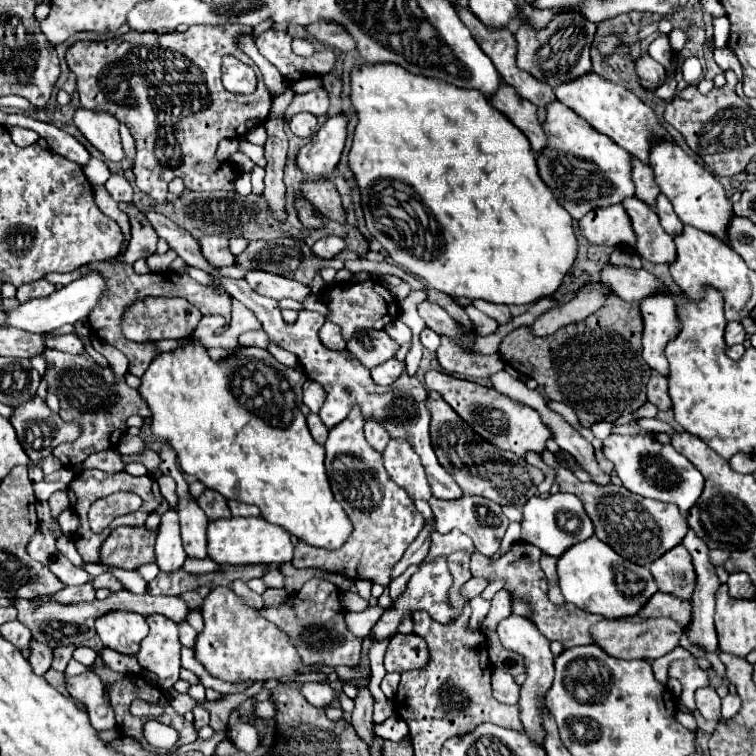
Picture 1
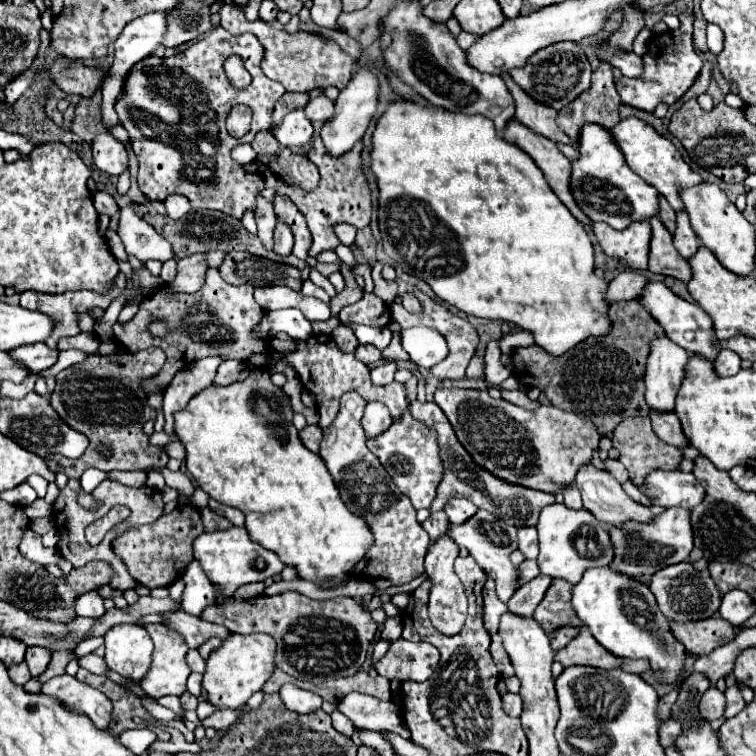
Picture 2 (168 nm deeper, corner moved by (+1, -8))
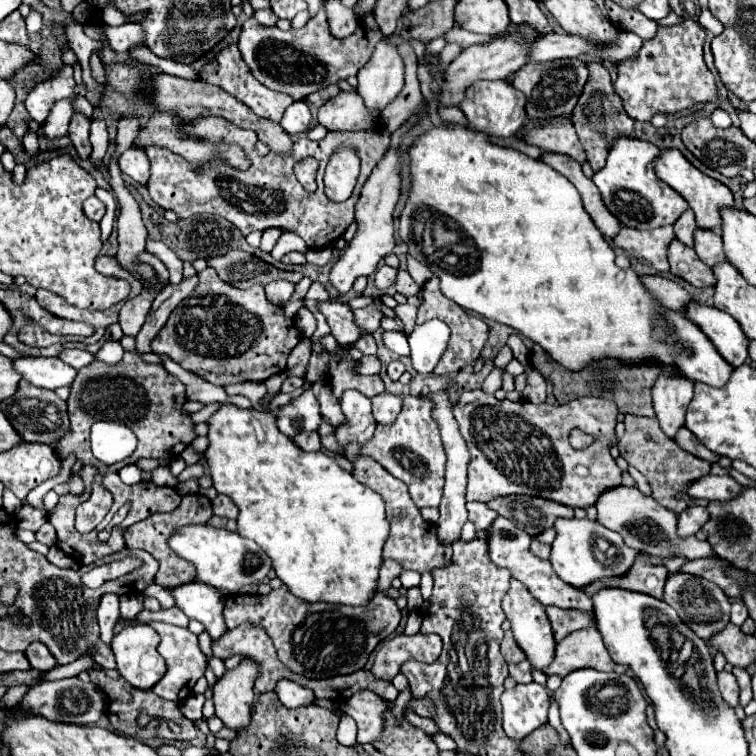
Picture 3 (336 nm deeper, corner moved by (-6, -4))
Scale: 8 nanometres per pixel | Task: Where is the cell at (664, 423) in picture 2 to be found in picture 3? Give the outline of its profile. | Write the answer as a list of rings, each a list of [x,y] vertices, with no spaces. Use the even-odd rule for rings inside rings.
[[[681,428],[681,430],[677,432],[675,442],[677,442],[683,450],[687,450],[689,454],[693,454],[693,456],[697,456],[697,458],[701,458],[701,460],[707,460],[709,464],[719,462],[719,456],[717,456],[715,452],[707,450],[707,448],[705,448],[705,446],[687,430],[687,428]]]

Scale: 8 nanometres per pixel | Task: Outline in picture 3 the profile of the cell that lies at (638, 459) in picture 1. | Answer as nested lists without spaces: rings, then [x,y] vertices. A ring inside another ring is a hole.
[[[729,474],[725,476],[705,476],[697,482],[693,482],[689,488],[687,488],[687,494],[695,500],[733,500],[735,496],[739,496],[739,492],[743,490],[743,486],[739,482],[735,482]]]

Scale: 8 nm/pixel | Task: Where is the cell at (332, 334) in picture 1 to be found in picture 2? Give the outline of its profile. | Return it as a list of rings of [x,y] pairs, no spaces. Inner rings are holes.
[[[338,326],[334,332],[332,332],[332,338],[338,342],[338,348],[342,352],[354,352],[356,346],[358,346],[358,340],[354,336],[354,332],[350,328],[344,328],[344,326]]]

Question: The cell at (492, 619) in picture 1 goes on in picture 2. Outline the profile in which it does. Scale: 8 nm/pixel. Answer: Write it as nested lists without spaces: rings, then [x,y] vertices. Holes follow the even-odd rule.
[[[538,574],[534,580],[526,582],[524,586],[520,586],[512,598],[506,602],[508,604],[508,610],[512,614],[518,614],[518,616],[532,616],[536,606],[540,604],[544,592],[548,590],[552,578],[550,576],[544,576],[544,574]]]

